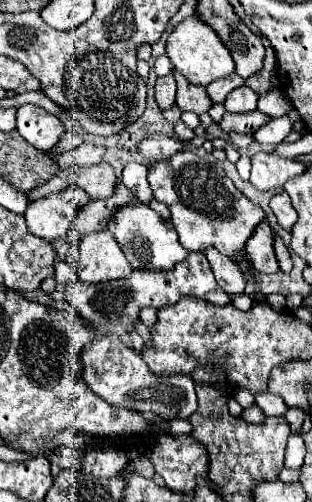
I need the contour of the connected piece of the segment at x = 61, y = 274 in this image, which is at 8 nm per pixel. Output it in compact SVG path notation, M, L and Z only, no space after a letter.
M57 262L55 264L55 280L57 280L57 284L73 282L73 280L77 280L77 272L67 262Z

